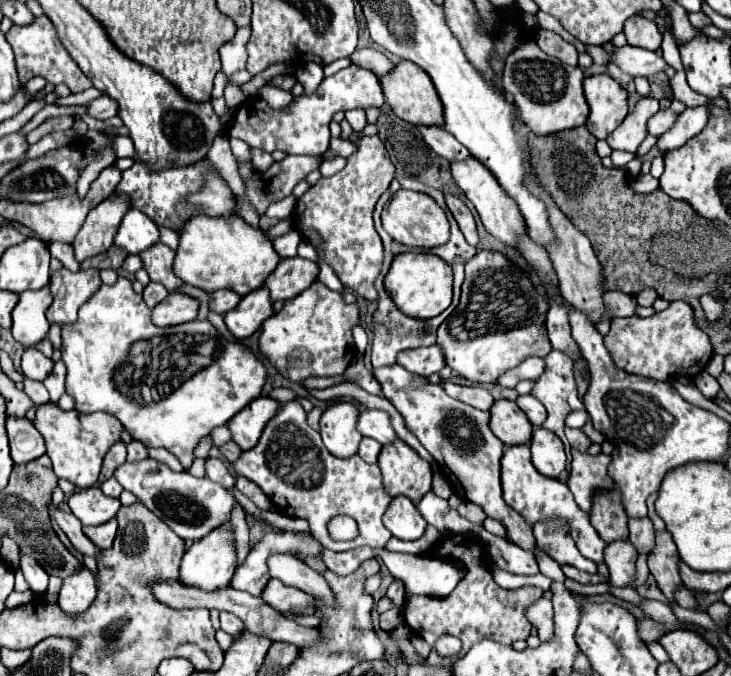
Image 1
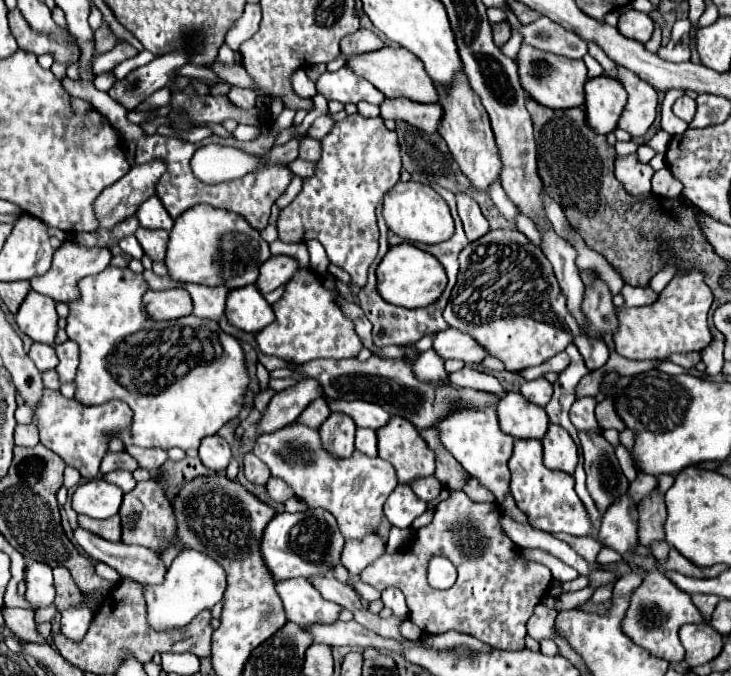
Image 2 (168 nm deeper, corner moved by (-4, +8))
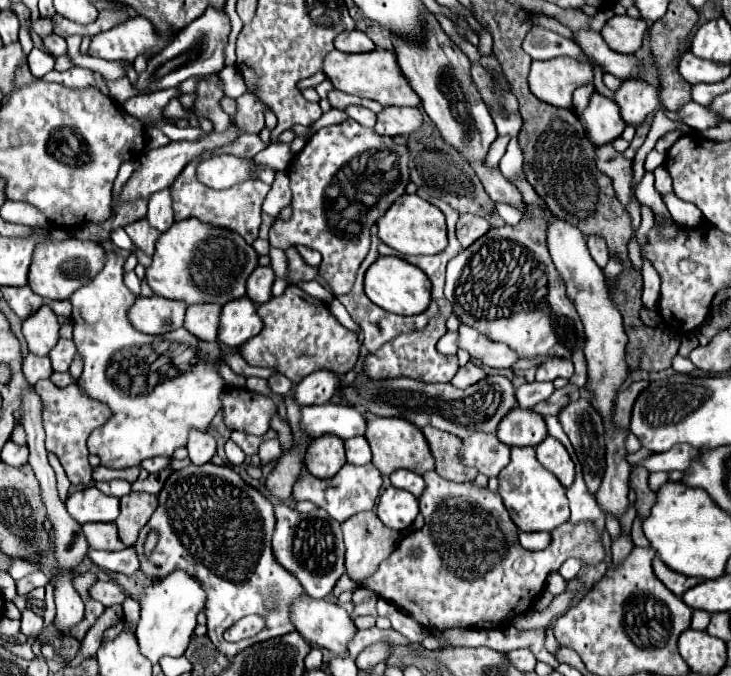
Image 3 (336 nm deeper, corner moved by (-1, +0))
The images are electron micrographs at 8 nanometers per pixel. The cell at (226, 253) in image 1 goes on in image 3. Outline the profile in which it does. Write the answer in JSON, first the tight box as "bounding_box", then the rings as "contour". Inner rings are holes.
{"bounding_box":[145,219,257,305],"contour":[[[199,219],[175,221],[161,233],[153,263],[145,269],[145,281],[155,295],[183,301],[185,305],[215,303],[225,305],[245,297],[245,281],[257,267],[257,253],[235,231],[201,223]]]}

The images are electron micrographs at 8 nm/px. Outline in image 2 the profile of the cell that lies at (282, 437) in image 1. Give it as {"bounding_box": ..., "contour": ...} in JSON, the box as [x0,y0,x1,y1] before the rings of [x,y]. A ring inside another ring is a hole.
{"bounding_box":[252,421,398,541],"contour":[[[298,421],[286,425],[276,433],[260,435],[254,443],[252,453],[268,465],[272,477],[286,481],[294,495],[302,499],[310,509],[322,507],[332,513],[346,541],[362,539],[366,537],[366,533],[380,529],[384,517],[382,505],[398,485],[394,467],[384,459],[366,457],[358,451],[354,451],[354,455],[348,459],[338,459],[320,445],[318,429],[306,427]]]}

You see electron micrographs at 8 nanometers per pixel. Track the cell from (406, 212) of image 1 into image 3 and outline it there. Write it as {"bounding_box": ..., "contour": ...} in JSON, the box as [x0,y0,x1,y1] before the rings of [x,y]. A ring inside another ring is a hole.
{"bounding_box":[377,195,447,255],"contour":[[[401,195],[387,213],[377,221],[379,239],[399,251],[401,255],[437,255],[447,247],[447,225],[445,215],[419,195]]]}

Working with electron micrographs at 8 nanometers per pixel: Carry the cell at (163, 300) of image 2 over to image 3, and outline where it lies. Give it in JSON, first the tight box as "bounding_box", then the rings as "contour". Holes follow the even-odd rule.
{"bounding_box":[127,297,187,335],"contour":[[[137,297],[127,311],[127,319],[131,325],[147,335],[161,335],[175,331],[183,325],[187,305],[181,301],[167,301],[165,297]]]}

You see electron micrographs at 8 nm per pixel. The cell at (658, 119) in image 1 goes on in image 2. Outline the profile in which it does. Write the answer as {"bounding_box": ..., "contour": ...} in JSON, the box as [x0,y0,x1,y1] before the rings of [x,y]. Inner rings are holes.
{"bounding_box":[672,95,696,123],"contour":[[[682,95],[682,97],[672,105],[672,111],[674,111],[674,115],[680,117],[682,121],[690,123],[692,117],[694,117],[694,111],[696,111],[696,103],[694,103],[694,99]]]}

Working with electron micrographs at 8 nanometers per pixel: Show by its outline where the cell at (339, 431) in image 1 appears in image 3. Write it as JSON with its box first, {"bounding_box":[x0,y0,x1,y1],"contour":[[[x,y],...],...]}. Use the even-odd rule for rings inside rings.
{"bounding_box":[305,435,345,479],"contour":[[[325,435],[313,439],[305,453],[305,467],[313,477],[331,479],[345,465],[345,449],[343,441],[335,435]]]}

